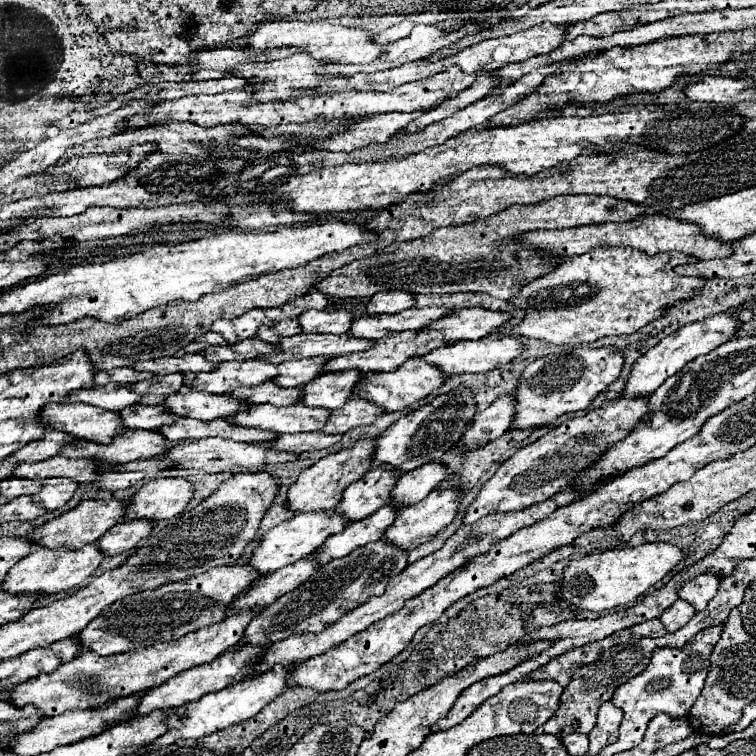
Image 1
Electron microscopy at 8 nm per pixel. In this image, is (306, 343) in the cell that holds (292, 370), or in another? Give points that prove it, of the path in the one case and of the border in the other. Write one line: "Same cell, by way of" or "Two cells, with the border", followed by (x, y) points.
Two cells, with the border (277, 365), (284, 363), (288, 360), (301, 360), (324, 356), (326, 356), (326, 358), (329, 359)

